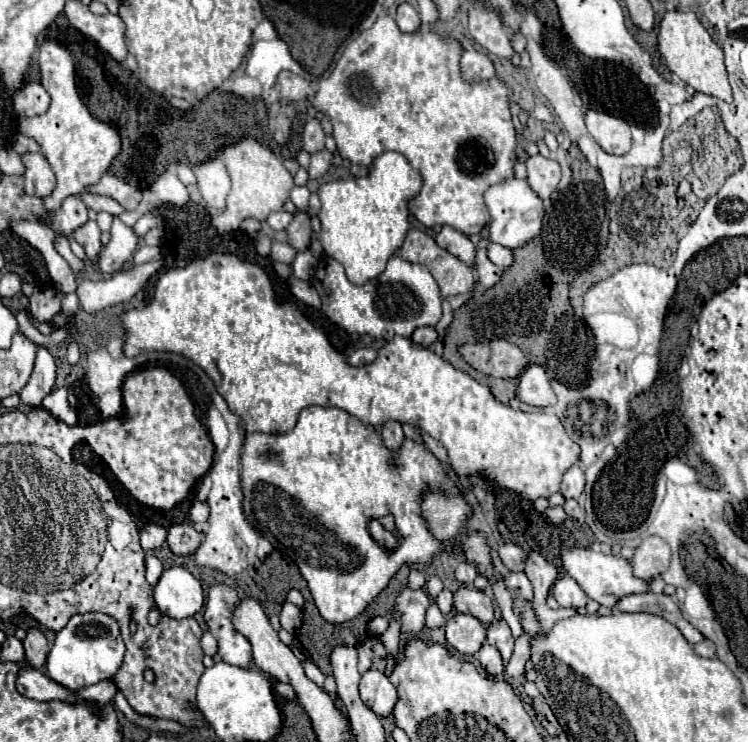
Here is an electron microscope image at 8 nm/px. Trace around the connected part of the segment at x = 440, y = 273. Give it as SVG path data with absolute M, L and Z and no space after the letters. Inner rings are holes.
M410 229L406 241L400 249L400 257L410 263L420 263L430 269L434 279L440 285L440 295L452 297L460 293L472 293L476 279L474 269L464 265L460 259L450 255L446 249L420 229Z

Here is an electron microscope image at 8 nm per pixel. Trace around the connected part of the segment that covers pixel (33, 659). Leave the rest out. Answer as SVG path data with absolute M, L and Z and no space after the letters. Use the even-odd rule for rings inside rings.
M30 629L24 643L24 651L26 651L26 661L30 667L42 671L46 665L46 655L50 651L48 641L44 637L44 633L40 629Z

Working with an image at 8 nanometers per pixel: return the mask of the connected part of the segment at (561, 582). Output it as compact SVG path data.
M564 575L562 579L558 579L558 581L554 583L552 595L554 595L554 599L560 603L560 607L584 609L584 607L586 607L586 601L588 601L588 597L586 597L586 593L580 589L580 585L578 585L572 577L568 577L568 575Z

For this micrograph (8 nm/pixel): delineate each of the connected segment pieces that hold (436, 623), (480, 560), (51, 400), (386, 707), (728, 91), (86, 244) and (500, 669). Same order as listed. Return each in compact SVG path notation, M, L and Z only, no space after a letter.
M432 603L430 607L428 607L428 611L426 611L426 627L440 627L444 623L444 617L442 617L442 613L440 613L440 609Z
M478 533L468 535L468 539L466 539L466 543L464 543L462 549L464 549L466 559L468 559L470 563L476 563L476 567L478 567L478 571L480 571L482 575L486 575L488 579L494 577L494 575L498 575L498 573L494 571L492 563L490 563L490 551L488 551L486 539L484 539L482 535L478 535Z
M54 389L44 401L42 401L42 407L48 409L54 417L62 419L66 425L76 425L76 411L72 409L72 405L68 403L68 397L66 397L66 389Z
M368 669L362 675L360 697L376 715L382 715L382 717L392 713L392 709L398 701L396 687L390 683L386 673L378 671L378 669Z
M668 11L660 23L658 31L658 51L662 53L668 69L676 73L682 81L694 87L698 93L714 95L726 103L732 101L732 87L728 83L728 73L724 67L724 51L712 39L708 29L700 23L692 11Z
M88 221L82 227L78 227L78 231L74 231L72 237L84 247L88 259L94 261L98 257L102 245L100 245L100 227L96 225L96 221Z
M484 643L478 651L478 661L480 665L490 673L490 675L502 675L504 673L504 665L502 665L502 657L498 655L498 649L492 647L490 643Z

